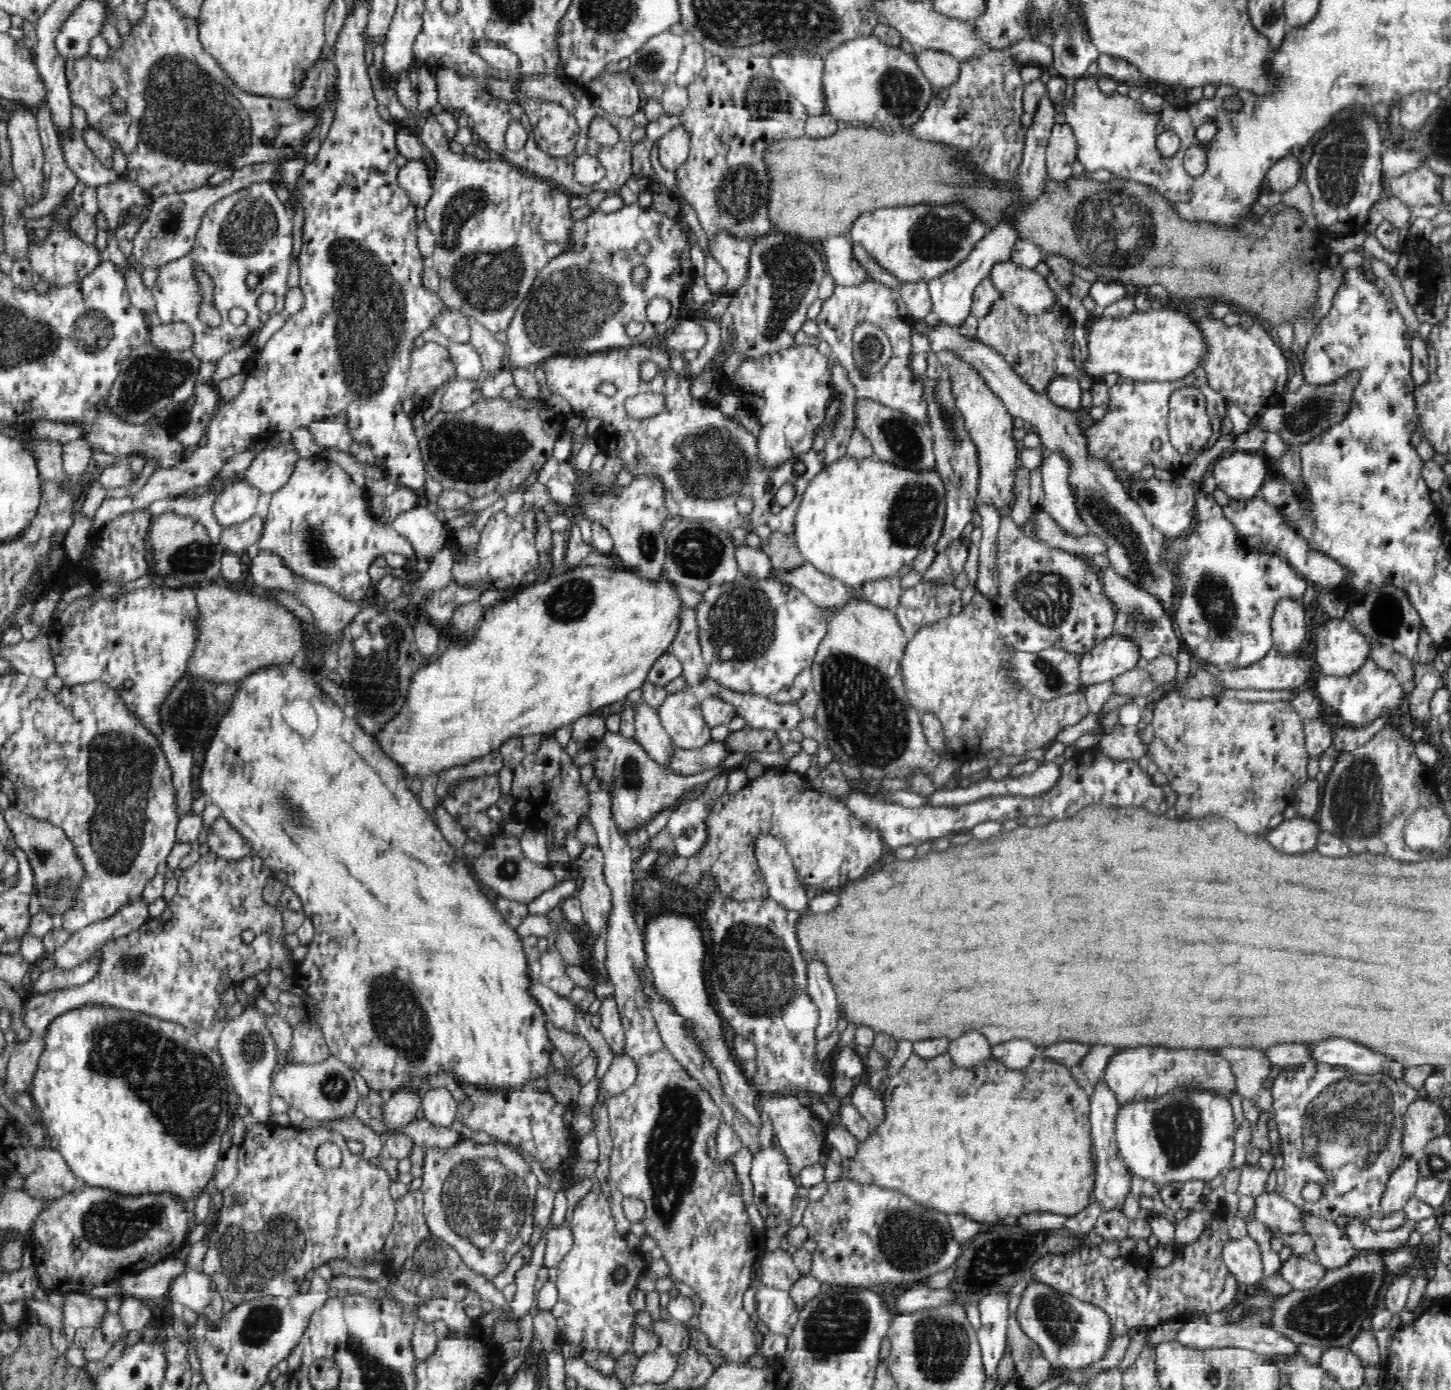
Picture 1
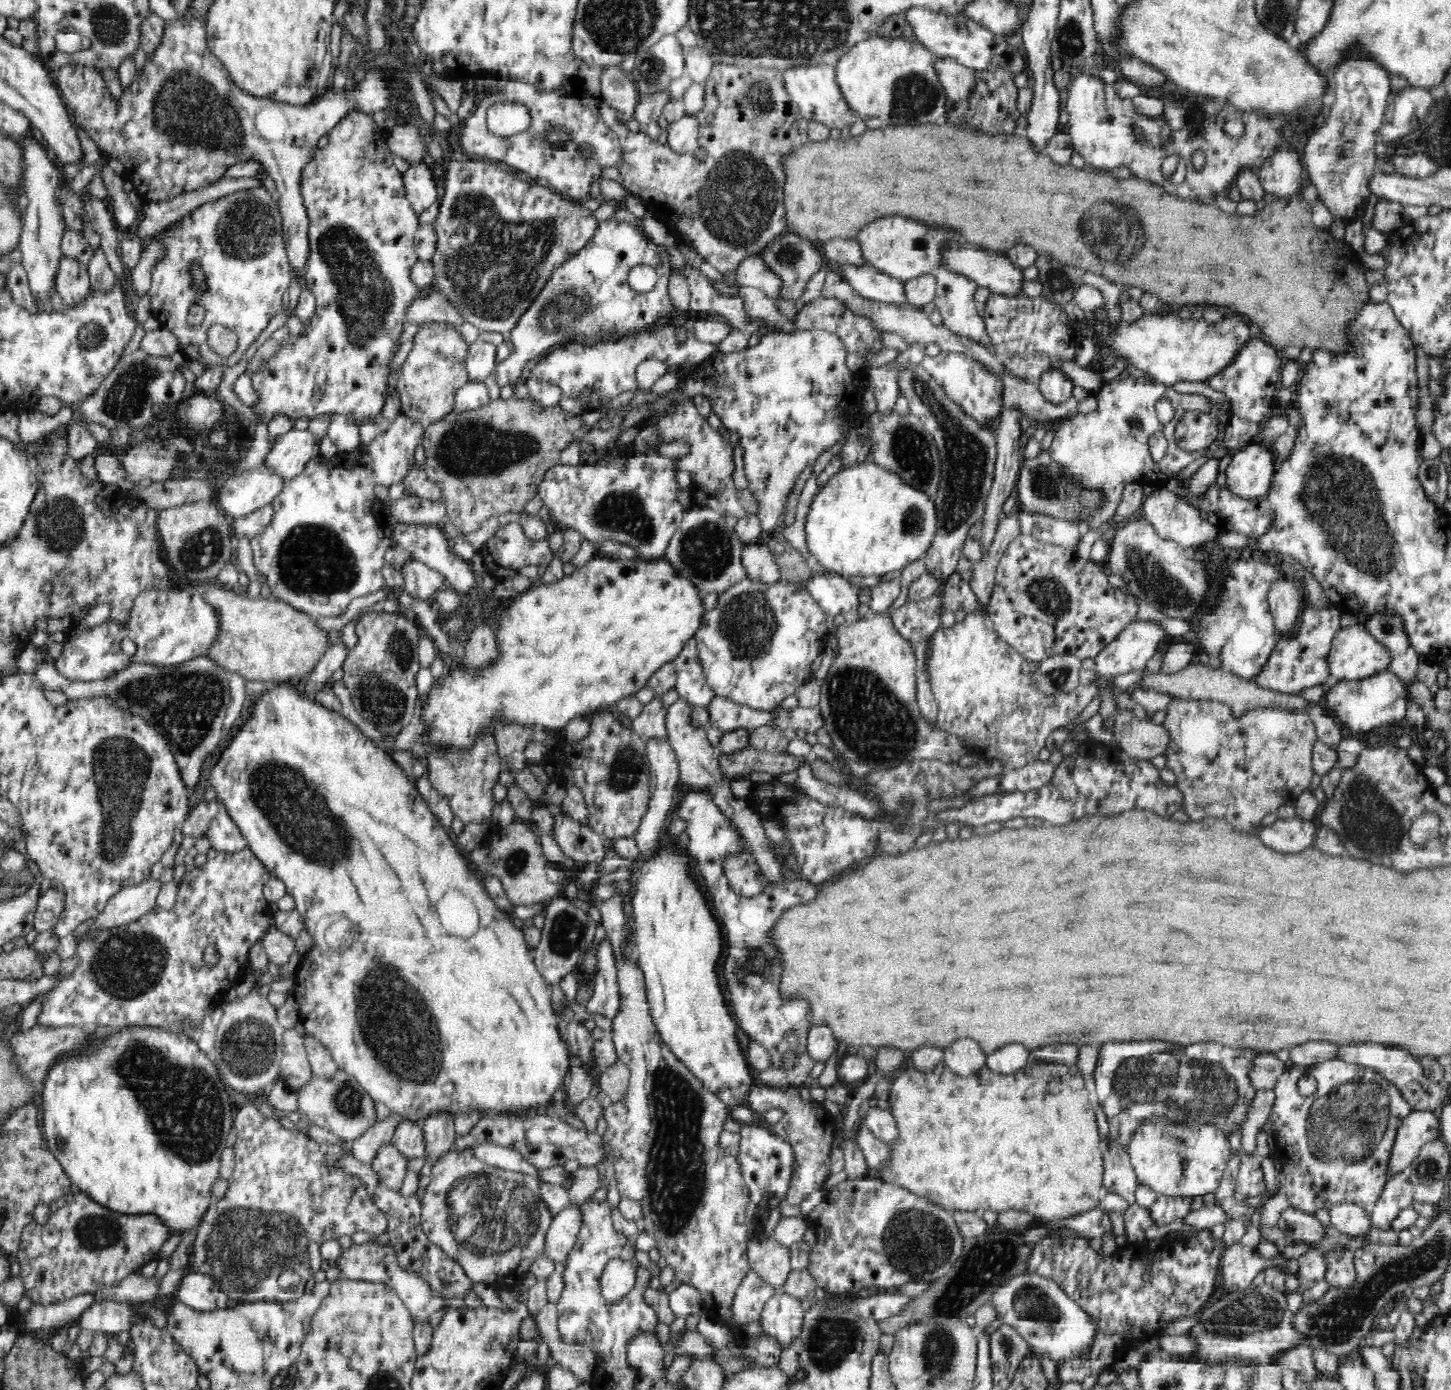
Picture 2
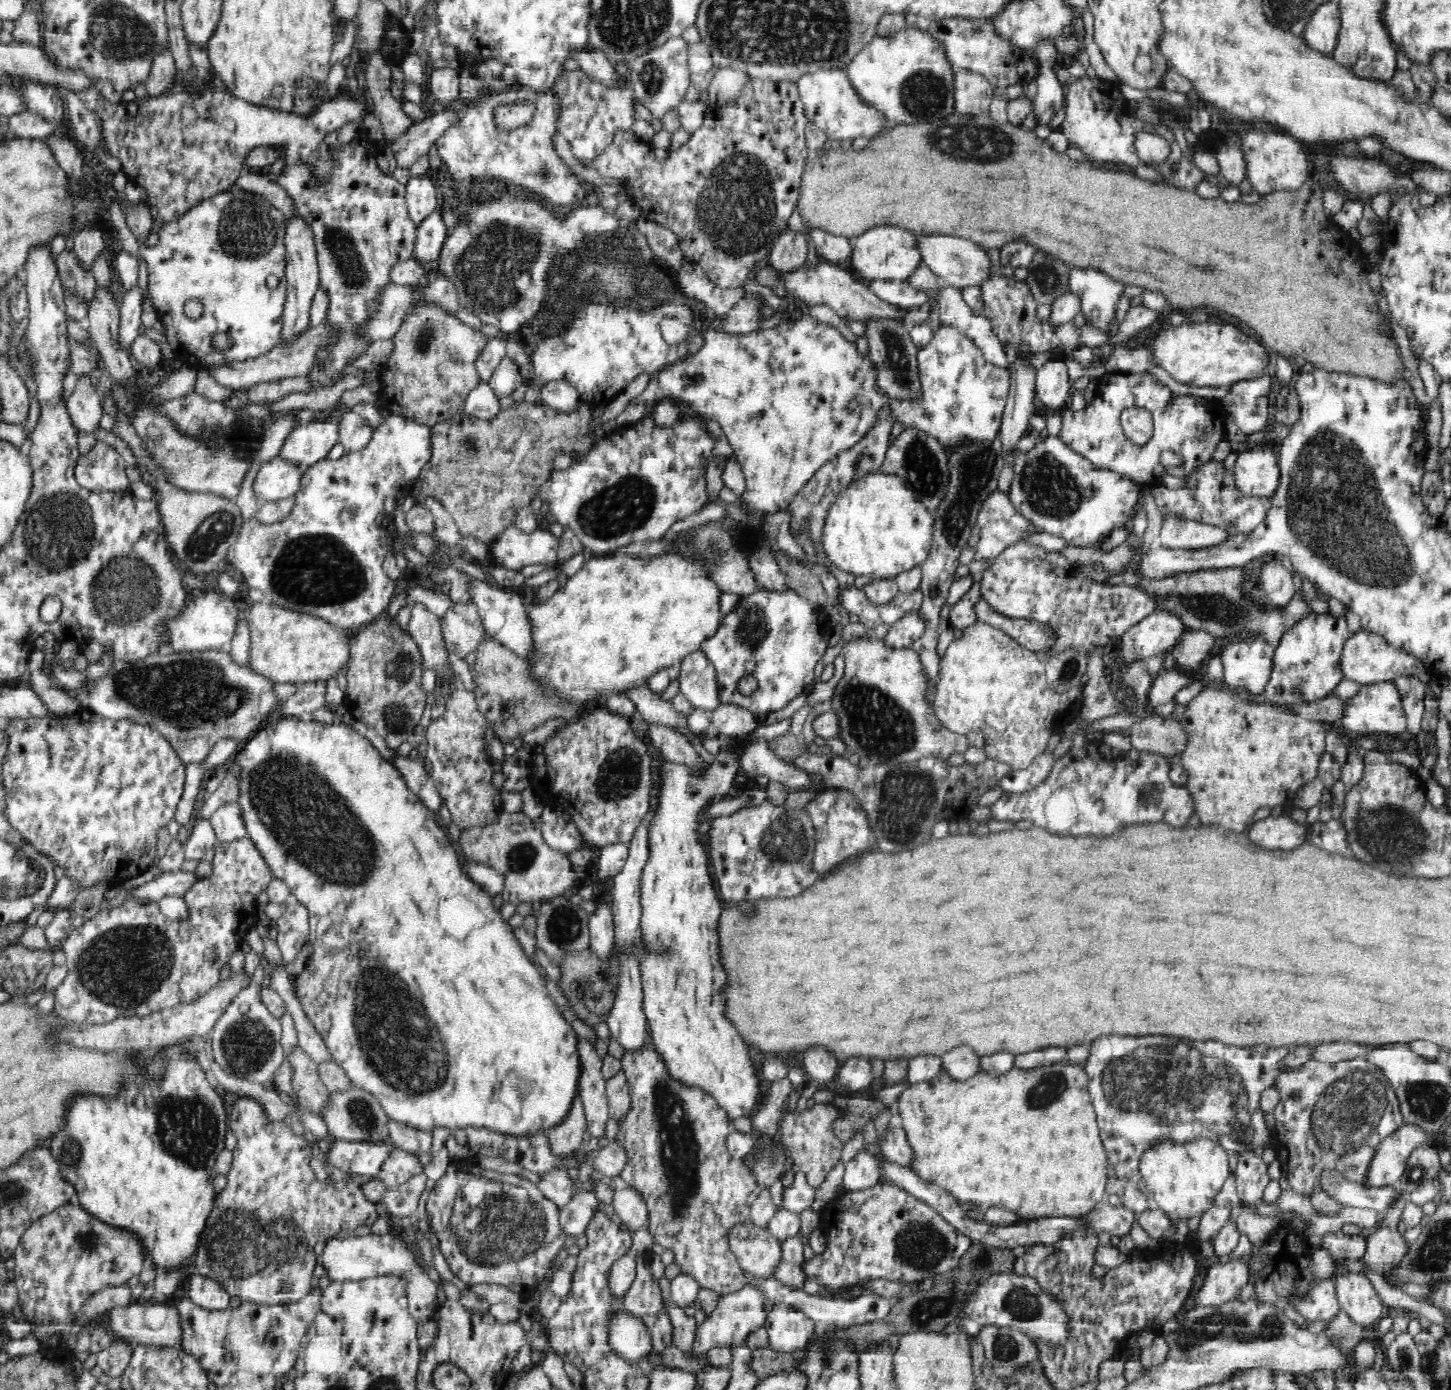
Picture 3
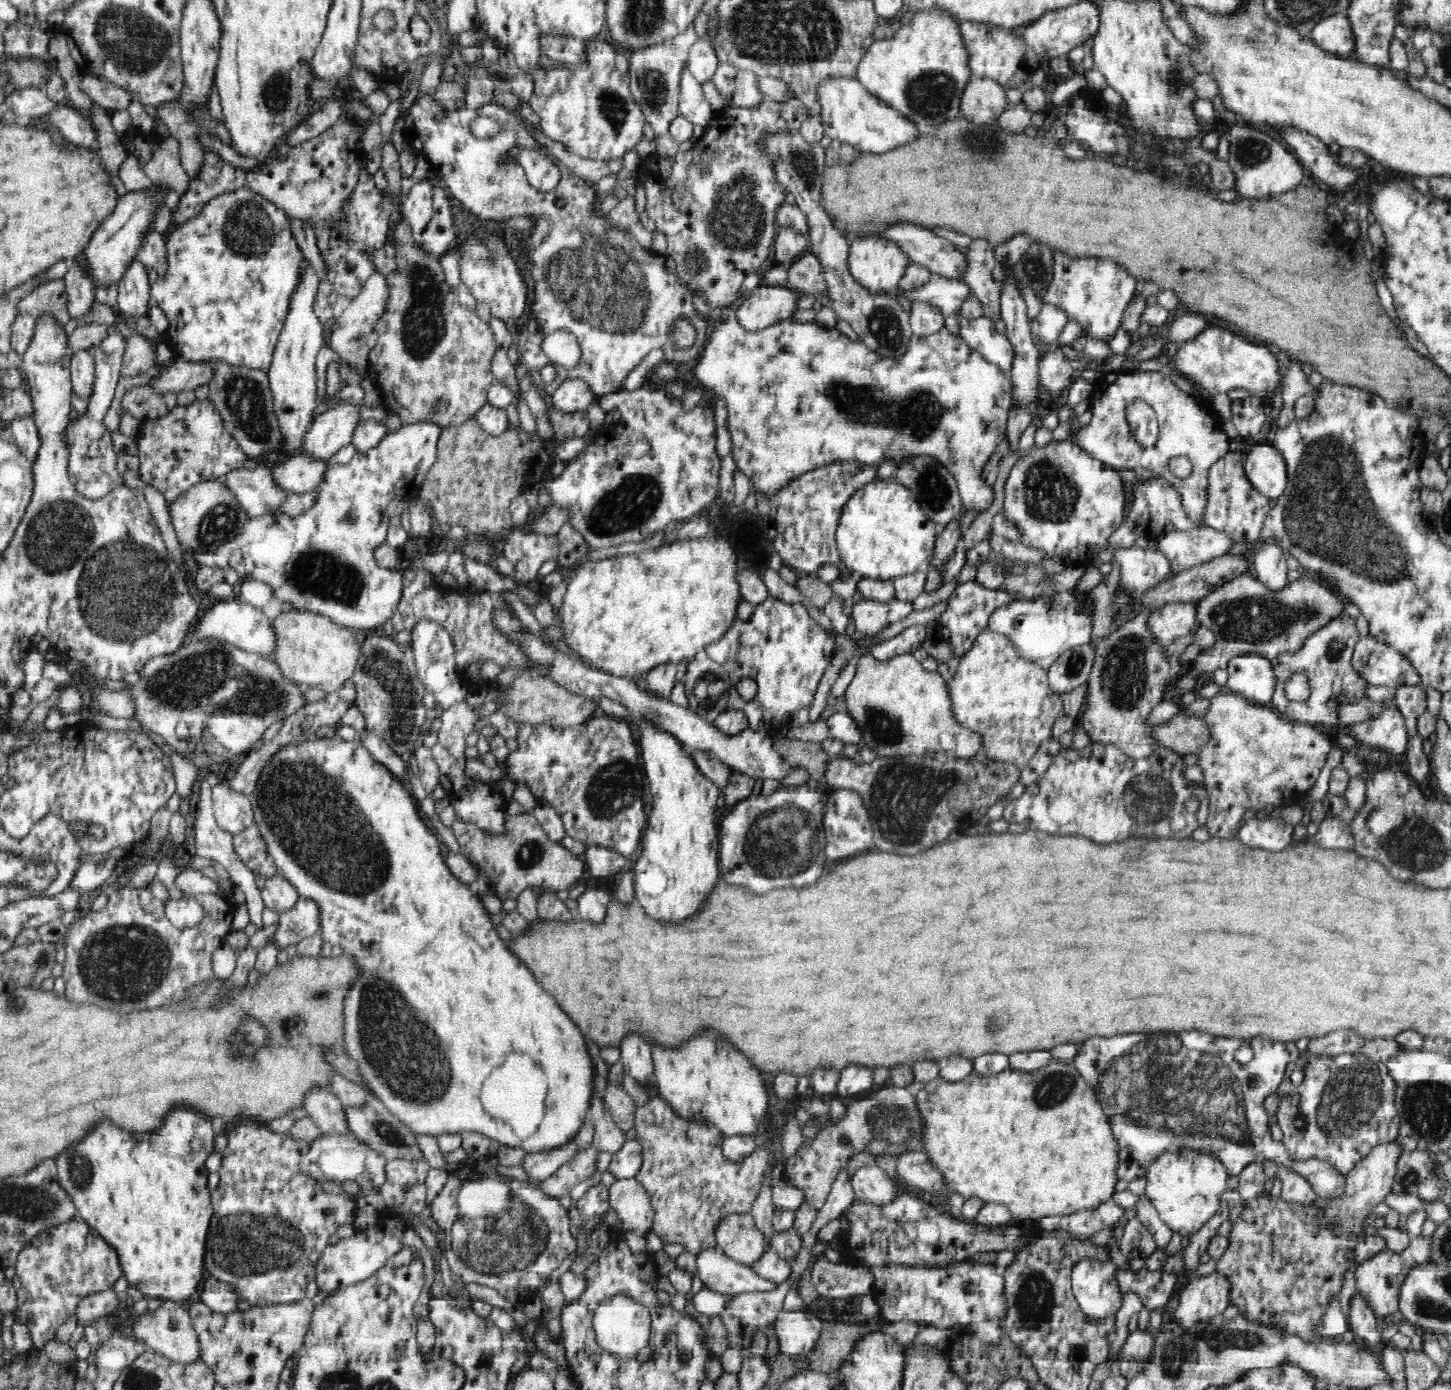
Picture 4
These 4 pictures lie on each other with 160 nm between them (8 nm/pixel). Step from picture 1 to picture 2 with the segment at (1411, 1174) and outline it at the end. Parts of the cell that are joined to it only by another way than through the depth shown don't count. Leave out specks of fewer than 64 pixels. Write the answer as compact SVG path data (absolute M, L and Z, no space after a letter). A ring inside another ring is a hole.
M1405 1171L1390 1174L1382 1195L1370 1212L1373 1225L1384 1231L1390 1230L1394 1218L1414 1202L1415 1186Z

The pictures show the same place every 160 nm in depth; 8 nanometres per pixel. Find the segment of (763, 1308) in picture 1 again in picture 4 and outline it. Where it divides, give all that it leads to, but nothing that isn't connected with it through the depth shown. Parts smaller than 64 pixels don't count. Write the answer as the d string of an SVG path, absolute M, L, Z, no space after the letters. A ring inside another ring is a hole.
M808 1310L780 1311L773 1324L777 1350L791 1355L810 1352L817 1344L823 1328L822 1320L815 1312Z

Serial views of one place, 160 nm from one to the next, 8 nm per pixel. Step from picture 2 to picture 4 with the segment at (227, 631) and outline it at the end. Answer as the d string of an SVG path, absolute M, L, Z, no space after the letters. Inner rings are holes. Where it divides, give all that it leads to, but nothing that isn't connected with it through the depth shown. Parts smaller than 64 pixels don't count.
M292 609L281 612L272 620L273 651L269 662L279 674L297 686L320 688L324 692L339 691L351 678L358 657L362 634L336 624L331 618Z

